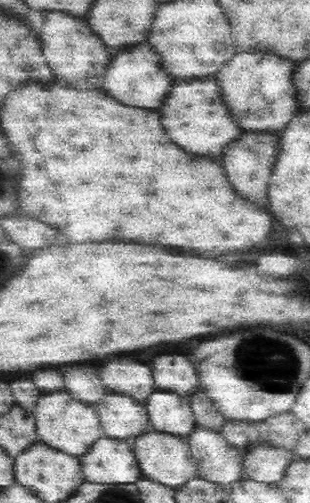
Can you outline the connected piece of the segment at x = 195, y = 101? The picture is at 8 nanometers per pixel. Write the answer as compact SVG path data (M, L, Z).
M217 74L192 76L178 82L161 111L170 136L184 148L196 152L223 152L227 143L240 138L245 131L235 117L233 106L226 100L225 85L219 81Z

